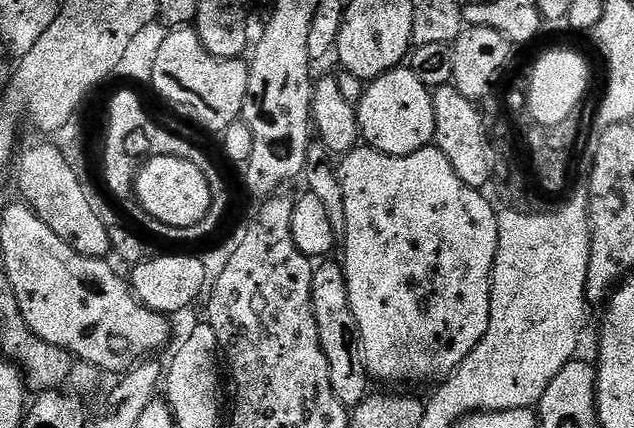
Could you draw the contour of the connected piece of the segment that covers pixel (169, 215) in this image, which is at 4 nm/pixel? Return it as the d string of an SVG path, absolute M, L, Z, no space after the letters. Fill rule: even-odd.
M156 156L139 165L135 182L137 205L142 205L143 215L160 220L160 224L172 228L192 228L208 216L213 207L212 188L204 180L204 172L180 156Z

